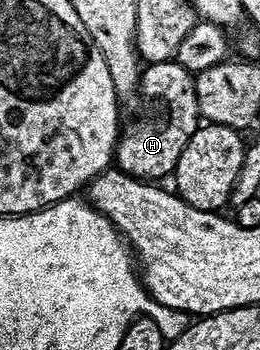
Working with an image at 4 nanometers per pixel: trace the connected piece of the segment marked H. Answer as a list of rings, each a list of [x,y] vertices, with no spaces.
[[[175,58],[157,64],[148,64],[140,75],[139,95],[156,96],[156,109],[152,116],[132,120],[123,125],[116,141],[115,167],[127,176],[149,182],[163,181],[163,176],[171,177],[176,170],[186,142],[200,127],[200,107],[196,93],[196,77],[186,70]]]

